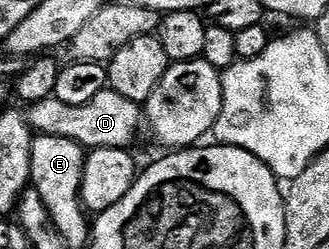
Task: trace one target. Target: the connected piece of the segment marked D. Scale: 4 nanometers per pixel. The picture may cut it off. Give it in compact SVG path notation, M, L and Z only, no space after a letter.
M112 90L95 94L95 98L91 98L91 102L83 102L83 106L67 106L67 102L59 102L57 96L48 96L28 105L23 115L36 135L67 138L86 150L129 148L137 136L137 127L143 124L142 109L131 102L131 98L123 98L123 94Z

